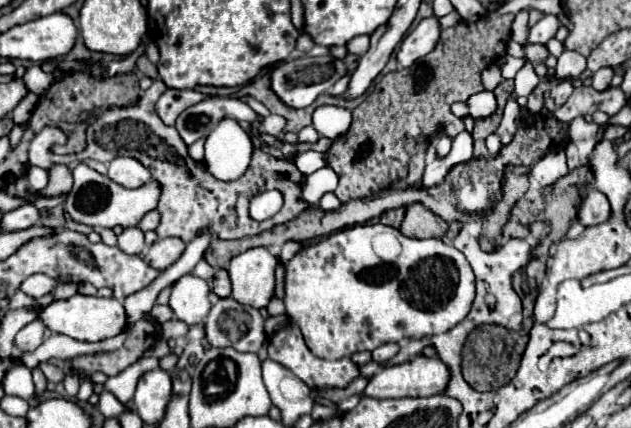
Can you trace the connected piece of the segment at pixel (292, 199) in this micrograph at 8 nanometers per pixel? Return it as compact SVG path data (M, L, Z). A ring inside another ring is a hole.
M157 77L149 89L145 89L135 105L127 107L111 107L107 109L101 117L91 121L87 125L87 147L85 155L65 155L65 157L39 157L39 167L45 171L51 171L55 165L63 163L67 165L69 161L69 171L83 161L97 173L105 175L107 167L103 163L109 163L111 159L125 155L141 161L153 175L153 179L161 187L161 197L159 197L159 213L161 213L161 223L155 229L159 237L179 237L181 241L191 241L199 229L207 227L213 233L217 233L221 239L241 239L247 235L257 235L261 231L273 229L279 223L287 223L295 219L303 209L307 209L307 203L301 203L301 173L297 171L295 163L291 159L275 159L269 153L253 153L253 161L245 175L237 181L223 183L211 177L211 173L205 171L205 167L197 161L193 161L187 155L187 145L181 141L179 133L175 127L163 125L159 115L155 113L155 101L159 95L167 89L163 81ZM267 189L279 189L285 197L283 209L267 219L265 223L257 223L249 217L249 199L253 195L259 195L261 191Z

